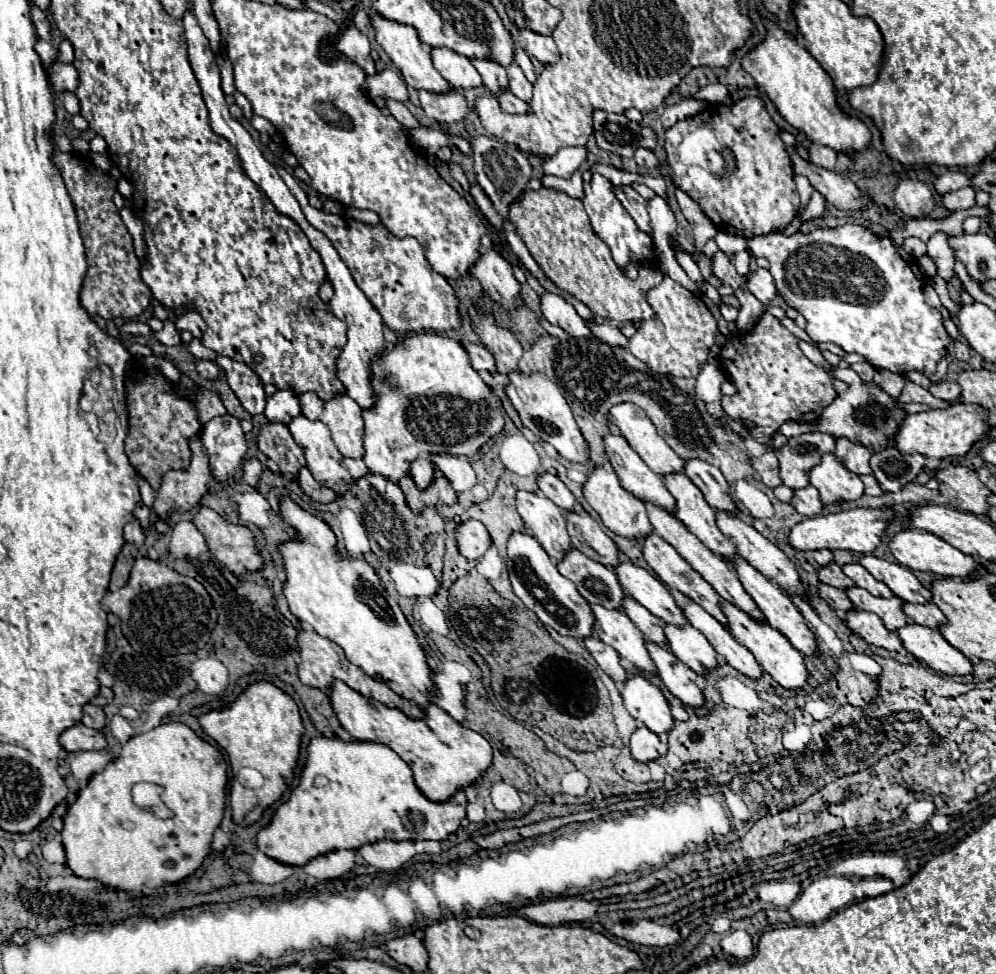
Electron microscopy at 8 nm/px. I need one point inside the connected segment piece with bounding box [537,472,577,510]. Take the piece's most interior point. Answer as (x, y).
(550, 485)

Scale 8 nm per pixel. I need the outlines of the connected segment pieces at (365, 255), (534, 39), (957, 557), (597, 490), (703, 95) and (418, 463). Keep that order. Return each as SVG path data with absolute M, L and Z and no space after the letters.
M277 166L281 178L301 204L301 210L309 224L323 232L335 250L339 252L341 260L351 270L351 276L355 284L363 290L363 294L369 298L369 302L379 310L383 324L391 328L393 332L421 332L421 330L449 330L459 326L459 312L457 312L457 298L449 282L433 272L431 264L425 258L425 252L421 244L407 236L407 238L395 238L383 224L369 226L361 224L357 220L337 216L337 214L325 214L317 208L309 206L307 194L299 186L299 180L291 176L283 166Z
M517 28L523 48L529 56L535 56L541 64L553 64L559 60L559 50L551 36L543 36L537 32L531 32L529 28Z
M909 528L909 530L903 530L903 532L895 534L891 538L891 542L889 542L889 550L897 558L897 562L907 566L909 570L933 572L933 574L939 574L939 576L965 578L965 576L969 576L979 566L971 556L959 552L957 548L953 548L947 542L943 542L941 538L937 538L937 536L929 534L929 532L923 532L923 530L915 530L915 528L913 530Z
M595 466L593 472L587 476L587 482L583 484L583 496L585 500L591 504L591 508L599 514L601 522L615 534L625 536L625 538L641 538L653 532L653 526L649 524L645 506L639 498L631 496L631 492L627 492L619 480L617 474L605 466Z
M717 82L714 84L709 84L706 87L700 88L693 97L697 100L706 100L710 103L720 104L725 102L727 96L729 95L729 89L725 85Z
M419 458L419 460L415 460L413 464L411 464L411 476L413 476L413 480L415 480L415 484L419 486L419 488L427 488L429 484L431 484L431 480L433 480L433 460L429 460L429 458Z

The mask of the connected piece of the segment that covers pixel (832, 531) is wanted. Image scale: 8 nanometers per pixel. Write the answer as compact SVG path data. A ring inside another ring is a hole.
M855 508L855 510L847 510L847 512L807 518L791 528L789 544L801 552L827 548L827 550L853 550L853 552L861 552L861 554L871 554L879 546L881 534L887 526L887 520L891 520L891 516L893 516L893 512L881 510L881 508Z

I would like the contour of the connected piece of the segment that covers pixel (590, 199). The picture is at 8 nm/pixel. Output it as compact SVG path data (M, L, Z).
M593 174L591 184L585 184L583 206L589 214L589 220L591 220L591 226L593 226L595 234L611 248L613 260L617 262L617 266L621 270L625 270L629 260L637 260L641 264L651 264L653 262L653 238L637 228L633 218L627 214L627 210L621 206L621 202L613 196L611 184L609 184L607 178L603 178L599 174Z

